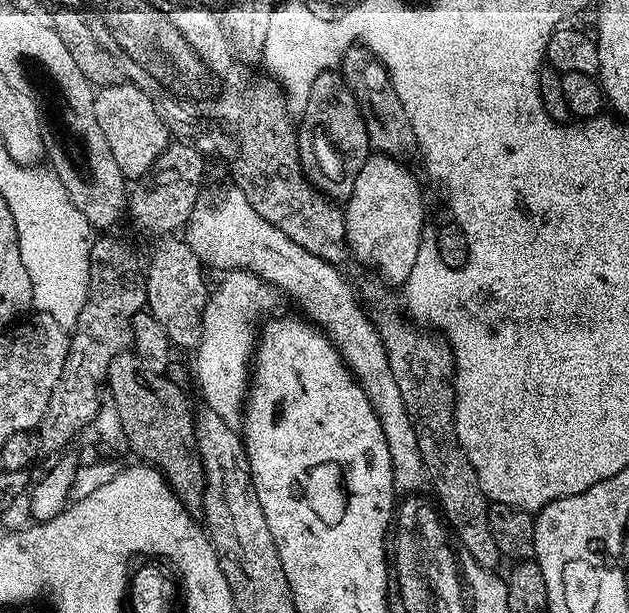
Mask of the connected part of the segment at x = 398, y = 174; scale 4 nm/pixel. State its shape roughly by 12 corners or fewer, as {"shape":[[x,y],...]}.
{"shape":[[371,154],[344,203],[346,245],[387,284],[424,250],[424,187]]}

